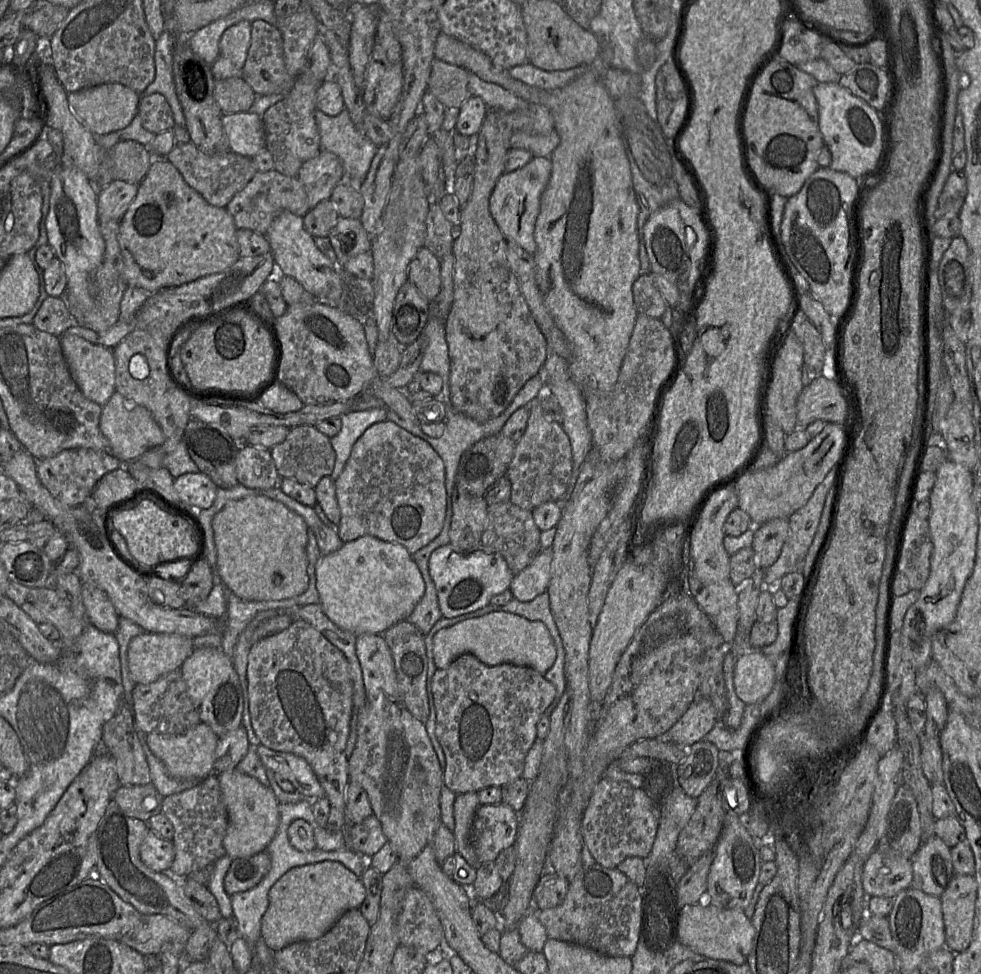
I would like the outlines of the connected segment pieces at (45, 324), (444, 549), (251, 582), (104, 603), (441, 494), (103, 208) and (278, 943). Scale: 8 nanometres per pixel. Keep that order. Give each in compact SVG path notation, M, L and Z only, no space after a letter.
M59 297L46 298L32 324L41 331L60 337L67 329L78 326L66 303Z
M451 544L441 546L431 553L428 567L444 618L454 618L485 607L493 596L509 589L514 577L503 556L482 544L468 550L457 549Z
M267 496L228 501L213 517L217 571L222 583L247 601L283 600L306 591L308 526L283 503Z
M82 582L81 594L89 623L102 632L114 634L120 616L106 593L92 583Z
M389 420L367 428L334 483L341 512L337 533L343 543L371 535L399 543L413 555L442 530L446 514L443 460L427 442Z
M113 181L103 189L97 189L98 220L120 221L135 199L138 184Z
M323 861L292 868L269 891L260 938L273 952L297 941L315 940L331 929L346 911L359 909L365 897L361 879L340 862Z

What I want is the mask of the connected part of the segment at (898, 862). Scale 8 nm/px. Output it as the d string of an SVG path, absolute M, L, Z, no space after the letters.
M875 849L865 861L862 871L862 887L868 897L894 897L912 886L912 860L897 855L886 855Z

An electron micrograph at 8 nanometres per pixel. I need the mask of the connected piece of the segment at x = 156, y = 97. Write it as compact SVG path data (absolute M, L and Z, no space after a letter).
M154 93L140 97L137 113L142 126L151 133L159 134L172 130L175 126L170 105L162 94Z

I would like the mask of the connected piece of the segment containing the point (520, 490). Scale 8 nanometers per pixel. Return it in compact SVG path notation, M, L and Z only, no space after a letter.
M535 399L528 406L530 415L527 427L521 438L516 442L514 454L506 472L511 483L509 501L529 511L548 501L556 501L561 506L561 501L566 496L572 475L573 462L571 444L561 424L545 418L538 400Z

